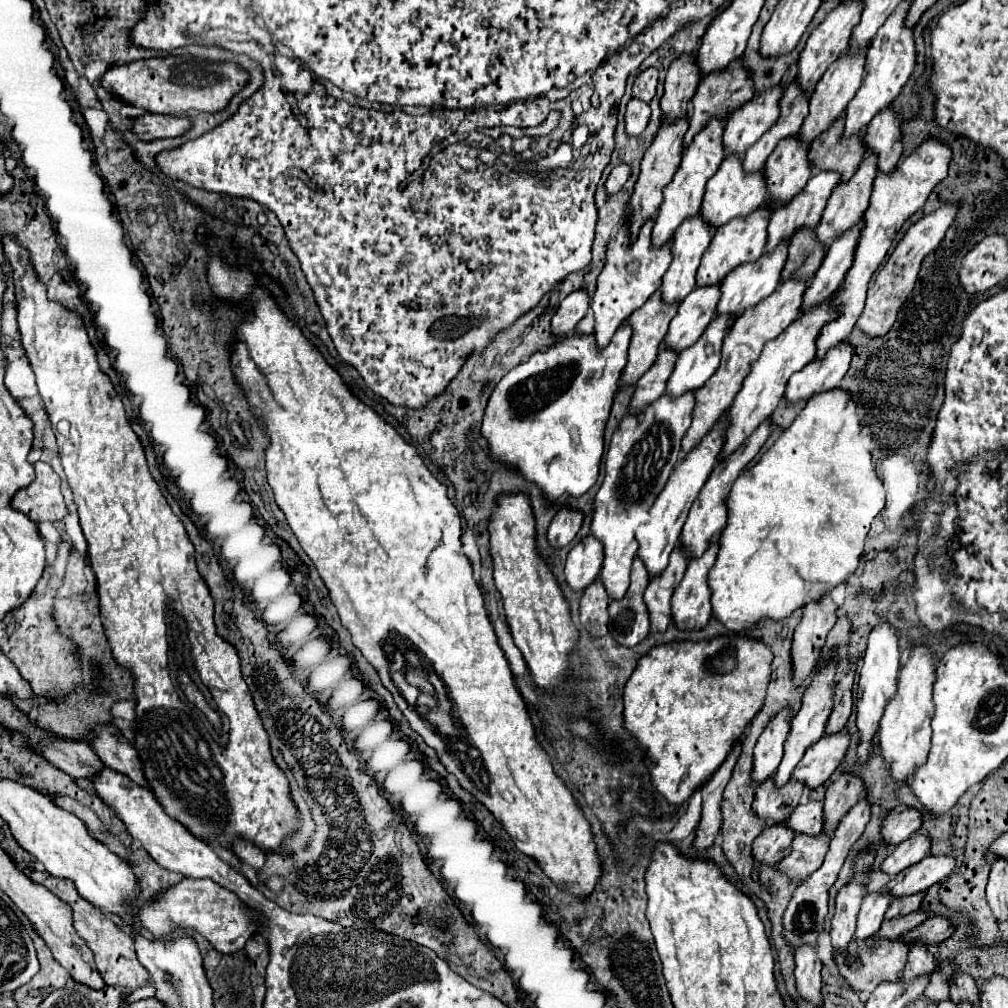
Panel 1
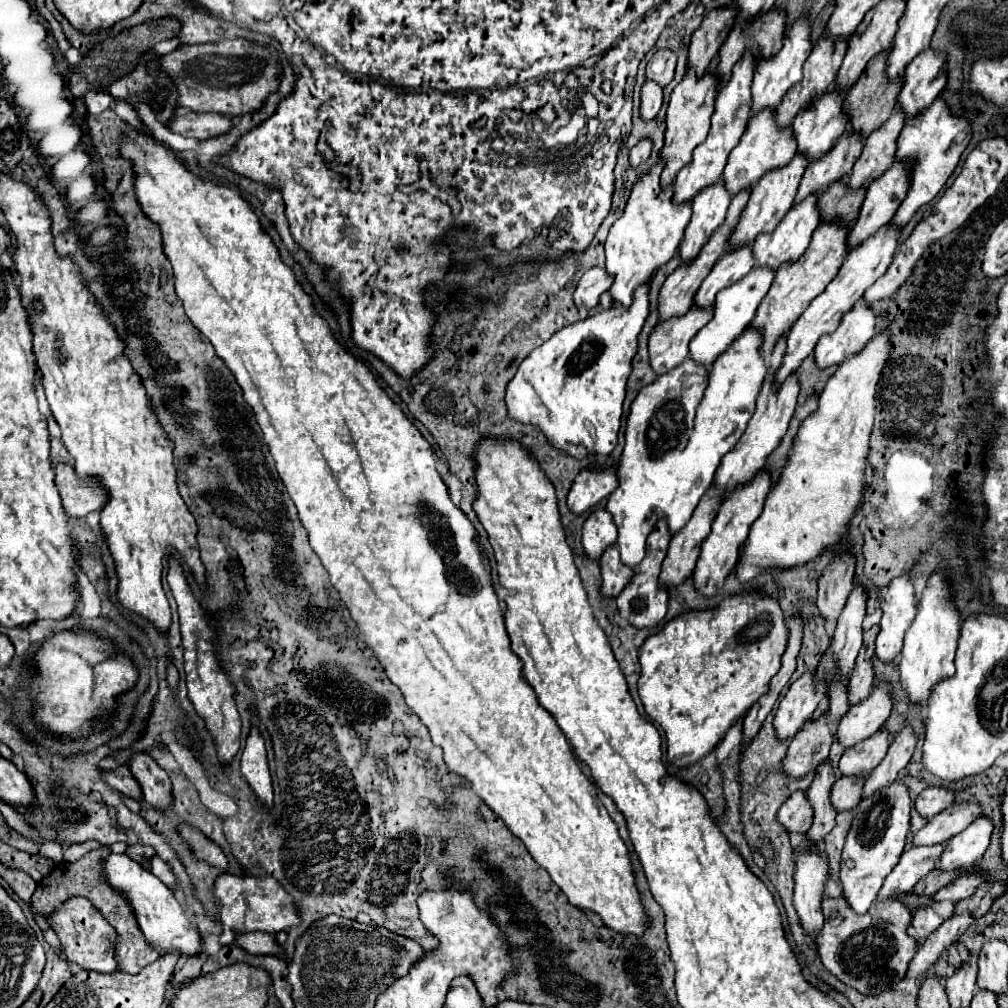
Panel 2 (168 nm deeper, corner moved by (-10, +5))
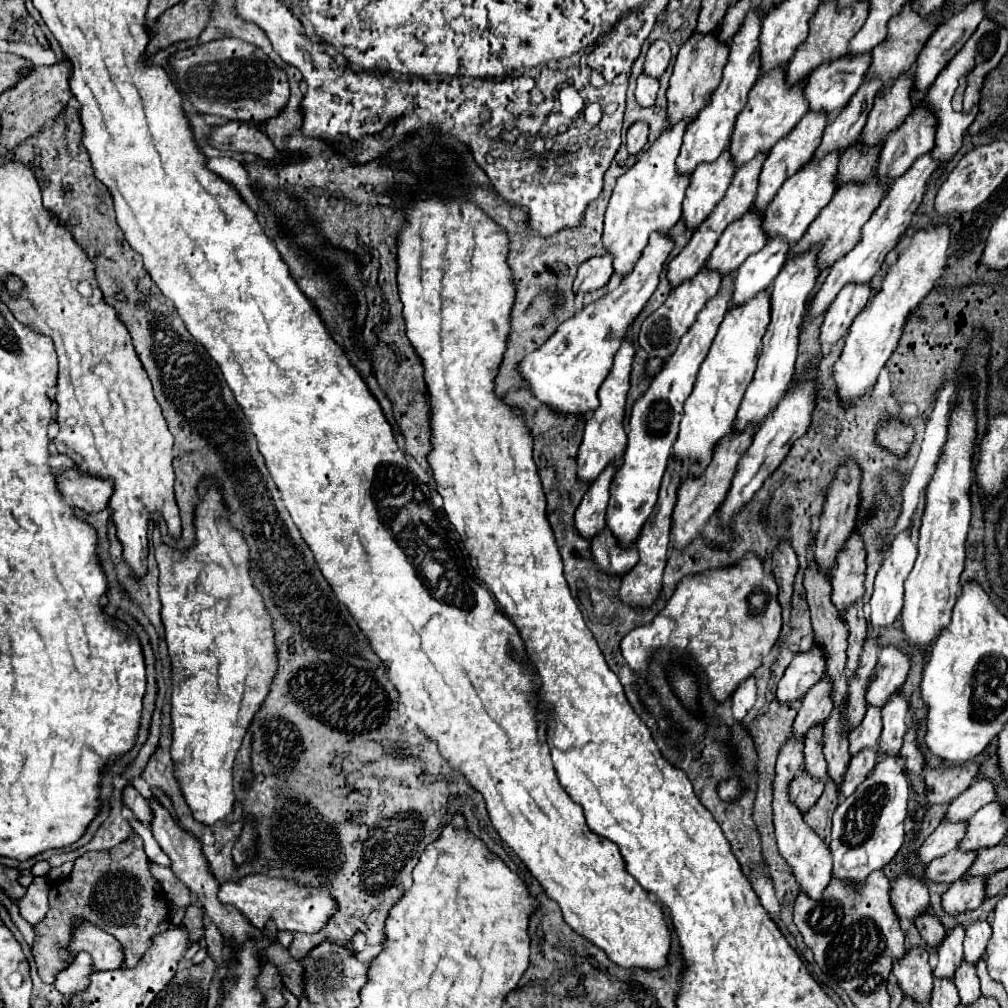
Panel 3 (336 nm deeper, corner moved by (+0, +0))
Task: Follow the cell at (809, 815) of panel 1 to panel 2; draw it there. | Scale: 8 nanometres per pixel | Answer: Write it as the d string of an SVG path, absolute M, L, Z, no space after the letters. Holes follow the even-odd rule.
M842 776L832 786L830 798L836 810L852 810L862 798L862 786L866 776Z

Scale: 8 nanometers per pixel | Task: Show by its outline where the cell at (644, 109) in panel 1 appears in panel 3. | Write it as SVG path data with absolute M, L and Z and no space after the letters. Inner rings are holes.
M640 75L638 77L638 85L636 85L636 101L642 105L642 107L650 107L654 105L656 101L656 93L658 93L658 79L652 79L648 75Z

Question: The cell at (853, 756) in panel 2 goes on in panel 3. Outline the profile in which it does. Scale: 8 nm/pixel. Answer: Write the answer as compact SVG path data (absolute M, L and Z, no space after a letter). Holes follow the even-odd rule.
M868 707L862 723L850 733L850 755L858 755L866 747L876 747L878 739L882 733L882 719L880 719L880 709Z

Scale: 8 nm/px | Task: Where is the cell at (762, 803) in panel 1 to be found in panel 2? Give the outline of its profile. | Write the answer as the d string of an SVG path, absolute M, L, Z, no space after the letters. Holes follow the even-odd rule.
M822 714L816 720L808 720L798 734L792 738L788 754L784 758L784 772L798 778L806 772L814 772L820 760L828 758L832 744L832 732L828 728L828 718Z

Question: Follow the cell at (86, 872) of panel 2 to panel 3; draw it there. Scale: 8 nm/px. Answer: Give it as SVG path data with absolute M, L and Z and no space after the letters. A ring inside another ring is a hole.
M138 835L116 845L112 851L84 853L74 861L72 873L50 887L50 909L44 921L34 925L38 941L34 941L32 955L36 959L38 975L44 983L54 983L54 975L68 967L75 955L66 953L66 945L72 936L77 919L86 919L106 933L114 935L124 951L122 969L138 965L146 949L150 949L154 937L170 927L168 905L160 895L160 885L152 879L148 871L148 857L144 853L144 843Z

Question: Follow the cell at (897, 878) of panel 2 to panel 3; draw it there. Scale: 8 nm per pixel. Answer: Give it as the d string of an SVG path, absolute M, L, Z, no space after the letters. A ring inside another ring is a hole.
M942 821L936 831L922 843L922 847L916 853L916 861L920 865L928 865L934 857L942 857L948 851L956 849L962 835L966 831L966 823L948 823Z

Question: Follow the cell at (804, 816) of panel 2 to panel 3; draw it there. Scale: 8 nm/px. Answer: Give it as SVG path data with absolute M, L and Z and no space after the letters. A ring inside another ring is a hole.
M800 773L790 783L790 801L804 815L818 801L822 791L824 791L824 781L818 781L818 779L814 779L814 777L806 775L806 773Z

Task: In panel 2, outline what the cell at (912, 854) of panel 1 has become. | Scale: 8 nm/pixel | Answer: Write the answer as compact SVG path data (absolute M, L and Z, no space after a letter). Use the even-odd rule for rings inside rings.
M970 800L962 804L952 804L944 812L940 812L936 818L932 818L922 830L916 832L914 844L916 846L928 846L928 844L940 844L968 828L978 816L982 814L980 802Z

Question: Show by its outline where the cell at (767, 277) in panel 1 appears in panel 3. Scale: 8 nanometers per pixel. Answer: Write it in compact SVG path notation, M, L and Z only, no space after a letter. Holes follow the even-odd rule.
M826 155L820 161L810 161L804 165L796 175L786 179L786 183L780 187L778 195L772 199L768 205L764 219L762 219L762 229L768 239L772 237L784 237L788 243L796 243L808 229L808 225L818 217L818 213L824 209L824 205L832 199L836 187L834 187L834 175L838 169L838 155Z

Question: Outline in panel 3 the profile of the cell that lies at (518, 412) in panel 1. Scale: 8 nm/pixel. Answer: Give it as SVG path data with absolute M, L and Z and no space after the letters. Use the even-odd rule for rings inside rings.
M652 233L646 251L634 265L634 271L622 279L618 289L584 307L580 315L564 321L542 347L522 359L518 371L528 381L532 395L540 403L544 403L560 417L574 415L578 419L586 417L586 413L598 407L598 389L612 371L614 355L620 349L628 327L644 309L650 295L656 291L658 277L670 249L672 241L666 235Z

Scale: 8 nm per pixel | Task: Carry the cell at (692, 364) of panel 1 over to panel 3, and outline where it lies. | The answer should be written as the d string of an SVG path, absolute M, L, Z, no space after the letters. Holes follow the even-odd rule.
M780 237L770 239L762 251L750 255L734 273L734 289L730 295L730 309L754 299L762 289L768 289L784 265L788 243Z

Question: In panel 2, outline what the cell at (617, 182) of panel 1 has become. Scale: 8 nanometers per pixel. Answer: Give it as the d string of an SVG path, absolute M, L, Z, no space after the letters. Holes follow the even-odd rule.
M642 138L632 150L630 150L630 164L632 166L638 166L638 164L644 164L650 156L650 150L652 150L652 142L648 138Z

